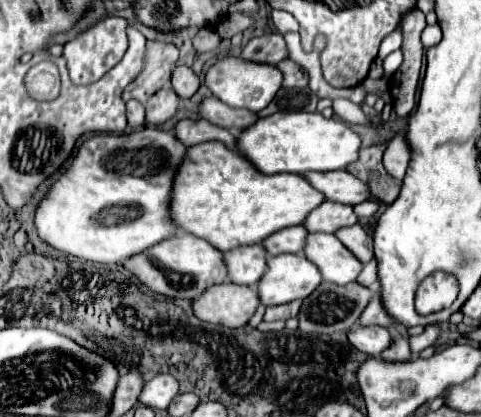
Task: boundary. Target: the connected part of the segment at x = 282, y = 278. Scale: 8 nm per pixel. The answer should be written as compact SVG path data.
M303 253L267 257L267 271L257 283L259 301L269 307L305 299L321 281L319 269Z

